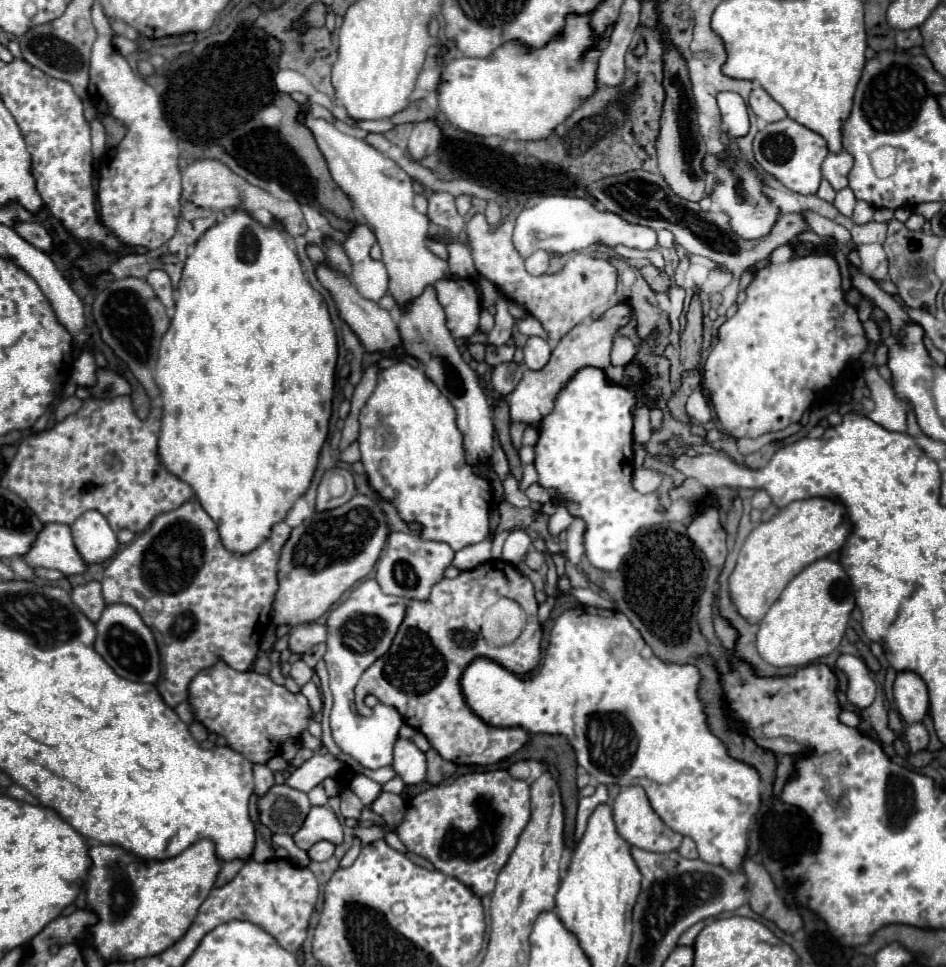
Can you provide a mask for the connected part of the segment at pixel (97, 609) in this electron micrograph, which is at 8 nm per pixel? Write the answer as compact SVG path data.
M88 582L84 586L76 586L72 590L72 600L90 622L98 622L102 610L106 608L102 590L100 590L100 582Z

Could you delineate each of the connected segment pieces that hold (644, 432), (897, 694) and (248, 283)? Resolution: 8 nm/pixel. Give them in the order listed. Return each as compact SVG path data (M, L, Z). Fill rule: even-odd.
M646 406L636 408L634 412L634 438L640 444L646 444L646 440L650 438L650 410Z
M898 672L894 682L894 700L906 724L922 722L928 714L928 690L924 680L914 672Z
M242 210L226 214L214 228L210 228L196 242L192 254L184 264L182 280L178 286L180 296L176 300L176 312L168 332L162 338L160 358L154 374L154 380L160 388L160 398L162 398L162 428L158 436L158 460L170 474L174 474L176 478L192 486L206 514L218 524L218 532L224 548L236 554L248 554L256 550L262 542L266 542L268 534L272 532L272 526L286 520L294 502L300 496L304 496L304 492L310 488L320 450L328 436L328 424L332 416L334 370L336 370L336 358L338 358L336 332L322 294L310 286L302 270L304 268L302 261L296 253L297 251L288 248L280 230L258 224Z

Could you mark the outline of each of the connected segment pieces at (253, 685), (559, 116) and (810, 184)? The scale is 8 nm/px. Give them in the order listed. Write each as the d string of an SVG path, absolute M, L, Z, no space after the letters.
M222 662L200 672L190 682L190 706L196 720L210 732L224 736L232 750L260 764L266 764L286 738L298 738L310 722L308 700L302 694L292 694L254 670L236 672Z
M568 14L566 26L560 32L560 38L552 38L548 46L540 50L528 50L528 46L520 46L520 42L506 42L498 46L488 58L456 58L450 60L442 70L442 84L438 88L438 106L446 120L458 126L464 132L476 136L500 136L506 140L544 140L584 98L596 94L596 68L598 58L606 50L612 34L612 26L608 26L608 34L604 34L604 42L600 42L600 50L588 50L588 14Z
M784 118L780 122L772 122L764 130L760 130L752 142L752 150L754 150L756 162L768 174L778 178L788 190L798 192L798 194L816 194L820 180L822 180L820 166L822 166L824 158L828 156L826 140L820 134L794 122L792 118Z

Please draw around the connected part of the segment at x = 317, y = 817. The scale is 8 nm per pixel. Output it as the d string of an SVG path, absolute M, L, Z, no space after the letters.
M312 806L302 828L294 834L294 842L302 850L308 850L320 840L328 840L335 845L342 842L342 824L328 806Z

